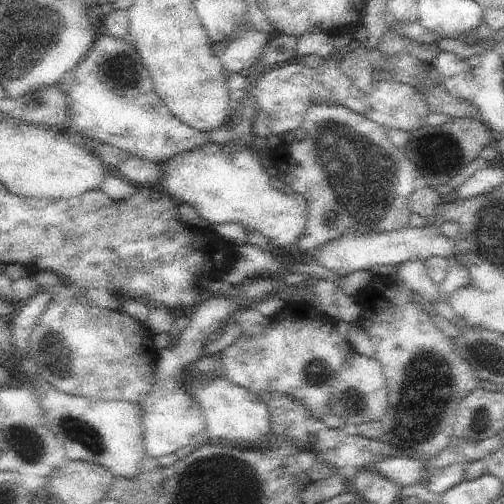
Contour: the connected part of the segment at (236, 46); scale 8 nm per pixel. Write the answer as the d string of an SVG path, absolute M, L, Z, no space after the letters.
M255 28L239 32L238 37L232 39L219 56L223 68L230 74L249 69L260 56L264 55L269 40L264 32L258 32Z

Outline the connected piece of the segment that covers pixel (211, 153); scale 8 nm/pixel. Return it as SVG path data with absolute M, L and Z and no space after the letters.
M233 140L230 144L216 144L210 142L210 146L202 146L200 150L186 152L180 156L174 156L164 162L162 178L159 188L165 191L172 199L184 202L192 206L207 224L243 224L246 232L256 230L264 236L268 243L272 243L277 249L295 251L298 242L304 235L308 224L308 204L306 200L291 189L279 190L272 186L272 178L261 165L260 158L244 146L242 140Z

